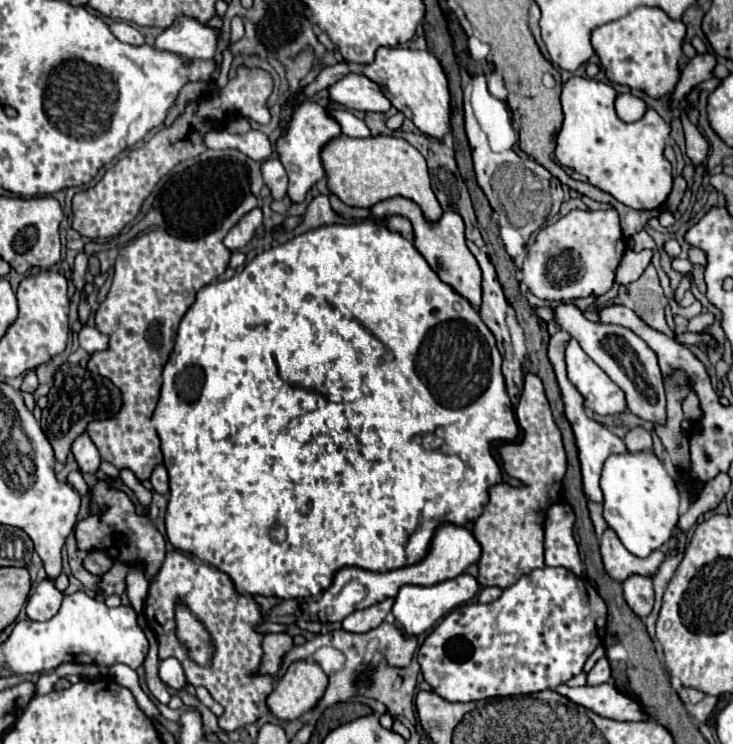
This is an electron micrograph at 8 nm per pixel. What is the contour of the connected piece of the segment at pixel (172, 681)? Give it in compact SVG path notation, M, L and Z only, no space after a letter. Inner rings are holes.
M166 658L160 662L160 678L174 690L184 690L188 684L184 670L176 658Z

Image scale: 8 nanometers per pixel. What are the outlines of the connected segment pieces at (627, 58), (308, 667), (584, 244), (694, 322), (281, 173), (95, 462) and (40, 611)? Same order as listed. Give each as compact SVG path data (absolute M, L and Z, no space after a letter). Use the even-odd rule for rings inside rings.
M638 6L620 20L612 20L592 30L590 42L600 58L606 78L612 84L628 86L630 90L642 90L650 98L668 96L680 78L680 58L686 26L680 20L672 20L660 8Z
M294 662L268 696L268 708L278 720L292 722L314 708L324 690L326 674L316 662Z
M614 208L604 212L572 210L538 232L522 266L524 280L538 298L548 302L560 304L580 296L600 296L614 284L614 272L624 250L626 244Z
M702 312L702 314L698 314L698 316L694 316L694 318L690 320L688 328L690 328L690 332L704 332L704 330L708 330L712 324L714 324L714 314Z
M270 158L262 164L262 176L266 186L272 192L274 200L282 200L286 196L286 188L288 188L288 178L286 178L286 170L280 164L278 158Z
M88 432L80 434L72 444L72 454L82 472L96 472L100 466L100 454L96 444L92 444Z
M42 580L30 594L28 604L26 604L26 614L30 620L50 620L62 604L64 594L56 588L56 584L52 580Z

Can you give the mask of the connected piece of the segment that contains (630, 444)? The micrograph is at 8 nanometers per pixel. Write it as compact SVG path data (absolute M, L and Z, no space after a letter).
M632 428L626 438L626 448L628 452L642 452L642 450L652 450L652 436L644 428Z

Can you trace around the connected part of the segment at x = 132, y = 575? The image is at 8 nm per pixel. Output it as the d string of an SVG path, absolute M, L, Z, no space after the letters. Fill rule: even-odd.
M132 568L126 576L126 586L128 586L128 598L132 602L132 608L136 612L142 612L142 606L144 606L144 600L146 600L146 594L148 594L148 582L144 578L144 572L140 572L138 568Z

